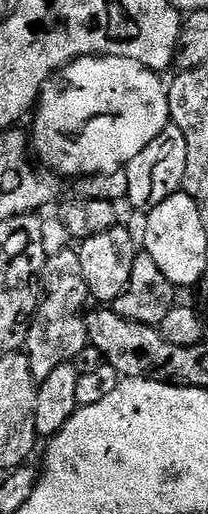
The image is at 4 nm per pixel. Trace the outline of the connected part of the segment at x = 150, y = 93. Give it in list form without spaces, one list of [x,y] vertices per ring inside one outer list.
[[[80,57],[59,69],[44,84],[31,118],[30,145],[38,161],[40,156],[39,164],[64,179],[109,173],[128,166],[170,124],[168,85],[160,77],[163,76],[157,70],[121,57]]]

